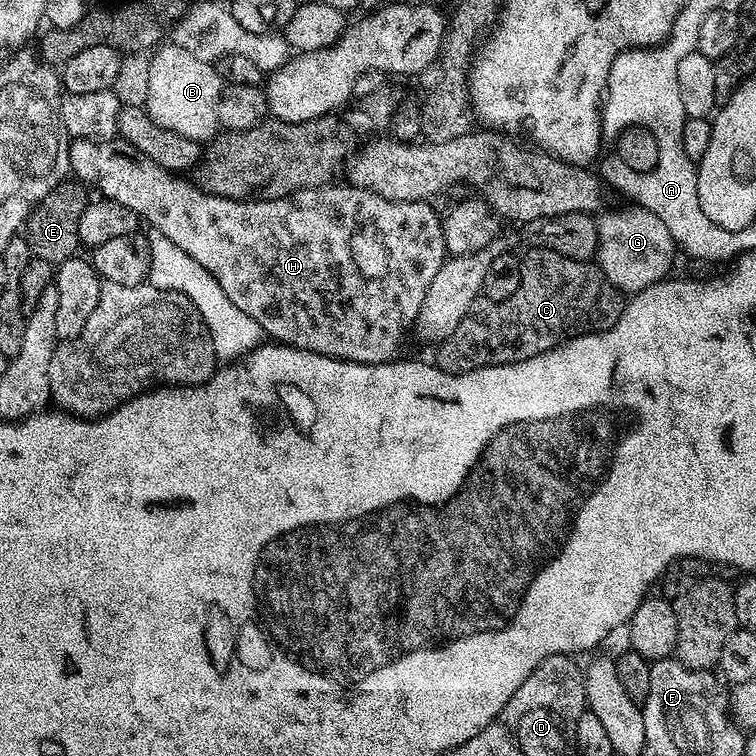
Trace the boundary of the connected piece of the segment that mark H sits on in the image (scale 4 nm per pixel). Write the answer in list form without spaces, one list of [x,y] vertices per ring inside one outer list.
[[[119,138],[106,140],[78,140],[73,139],[67,145],[68,166],[71,175],[77,181],[83,182],[89,189],[97,188],[99,195],[105,200],[113,200],[130,211],[139,214],[145,221],[148,220],[156,227],[155,231],[161,236],[170,238],[174,246],[180,250],[186,250],[198,266],[202,266],[218,282],[218,286],[226,294],[230,304],[236,306],[242,313],[254,318],[258,322],[265,337],[271,338],[277,344],[283,344],[289,348],[301,348],[307,352],[317,352],[323,356],[334,356],[337,360],[352,360],[356,364],[386,364],[397,355],[396,347],[404,336],[404,331],[413,327],[418,310],[422,306],[422,298],[426,298],[426,290],[430,290],[430,284],[434,282],[434,274],[442,270],[446,259],[444,247],[444,226],[441,217],[436,217],[436,212],[431,203],[423,200],[411,200],[403,204],[397,200],[387,200],[381,196],[375,196],[365,188],[353,188],[343,186],[325,186],[323,188],[306,188],[303,192],[295,193],[291,198],[283,200],[227,200],[221,196],[211,196],[195,183],[187,184],[184,178],[158,166],[158,162],[150,162],[134,146],[124,143]]]

